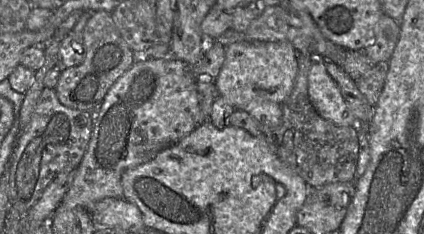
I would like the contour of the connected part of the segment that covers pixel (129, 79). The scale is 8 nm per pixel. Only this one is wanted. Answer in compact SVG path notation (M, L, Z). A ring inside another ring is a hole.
M174 58L161 59L137 59L130 69L128 69L109 89L99 106L99 113L93 120L91 138L89 140L85 154L76 169L76 176L72 182L70 190L65 194L61 205L66 208L83 207L88 211L92 205L105 198L123 198L123 188L121 184L122 174L131 168L152 160L161 150L177 143L179 140L190 134L203 121L203 114L200 104L200 96L194 82L192 69L183 61Z

